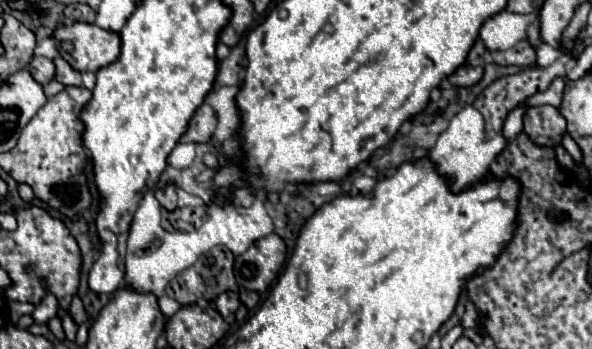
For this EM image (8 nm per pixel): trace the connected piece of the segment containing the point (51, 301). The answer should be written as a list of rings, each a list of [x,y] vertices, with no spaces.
[[[47,294],[31,316],[33,316],[35,324],[47,324],[53,316],[57,316],[57,300],[51,294]]]

